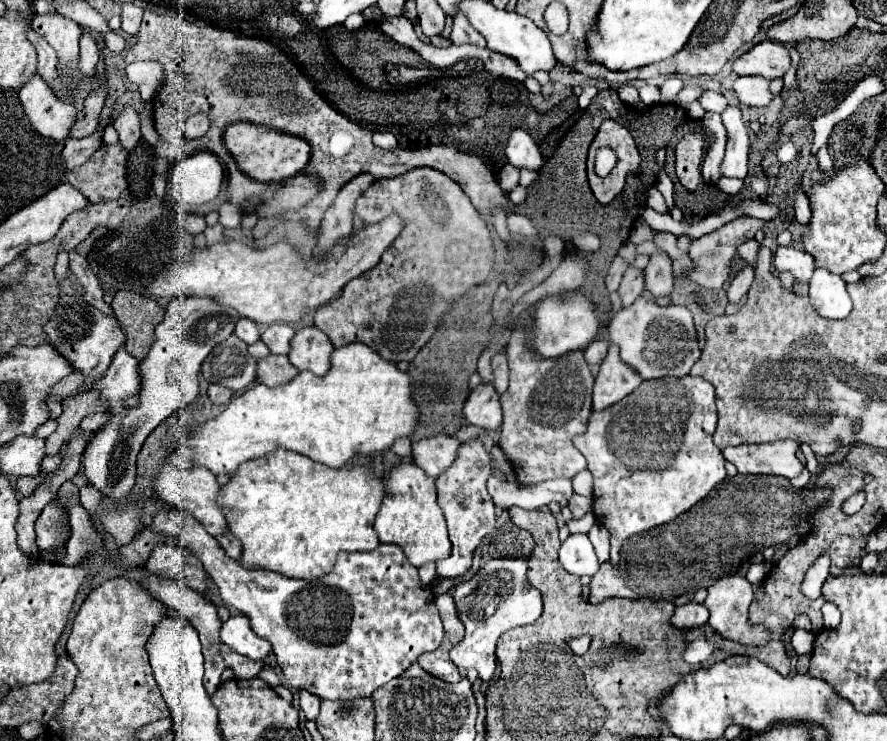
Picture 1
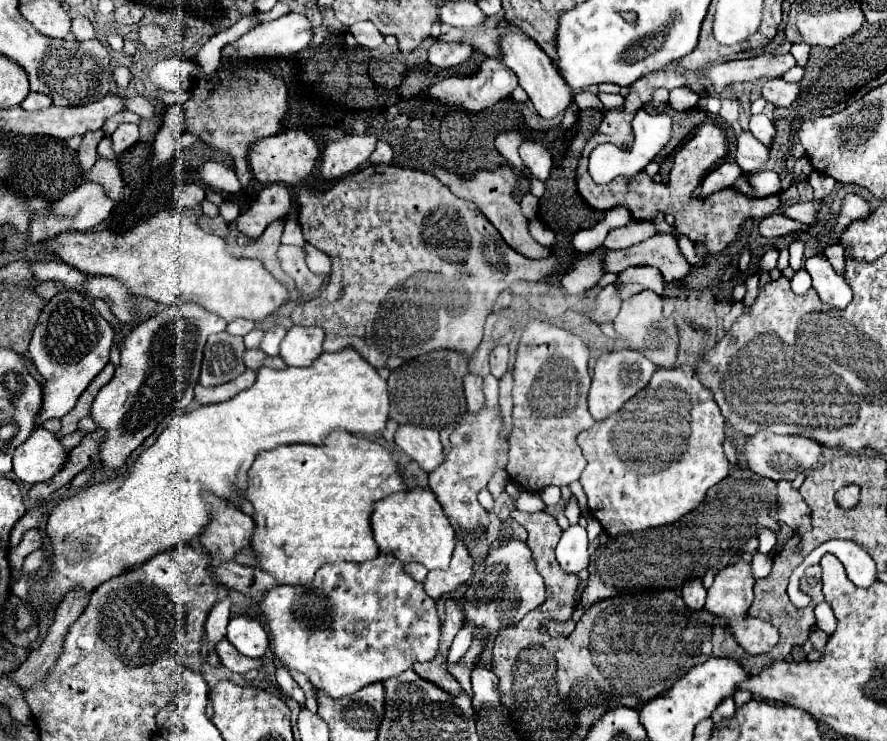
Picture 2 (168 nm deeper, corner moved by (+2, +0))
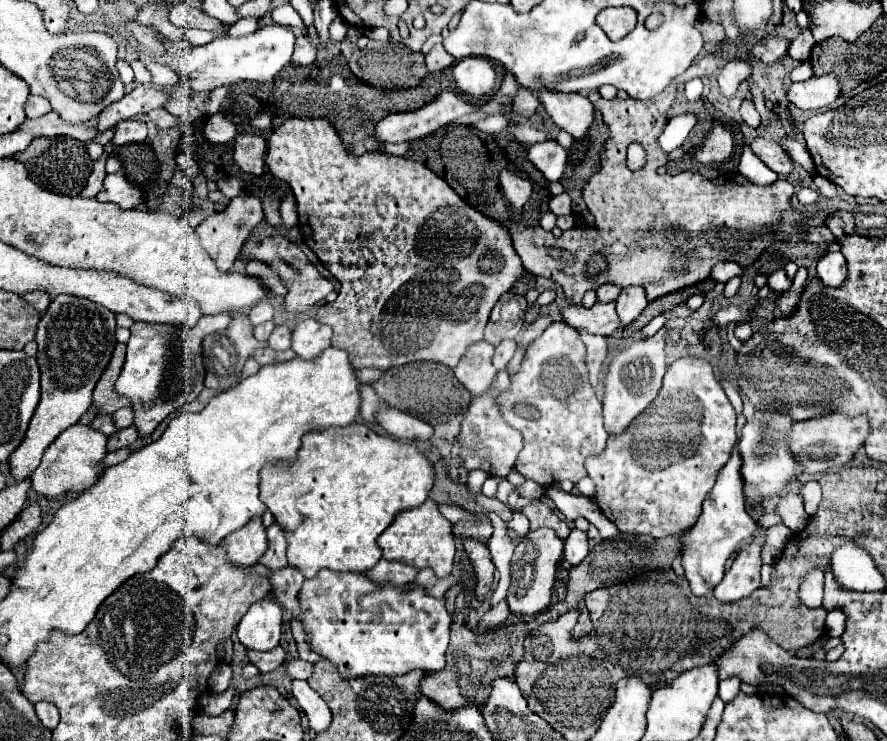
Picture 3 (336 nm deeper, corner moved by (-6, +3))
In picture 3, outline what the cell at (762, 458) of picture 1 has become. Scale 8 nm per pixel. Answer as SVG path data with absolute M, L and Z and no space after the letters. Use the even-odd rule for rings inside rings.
M828 413L828 415L818 415L808 421L798 421L792 427L790 433L790 449L796 453L796 459L800 465L804 465L804 473L826 473L838 467L844 467L850 463L856 455L856 451L864 445L866 437L870 433L870 421L864 415L858 417L848 417L842 413Z

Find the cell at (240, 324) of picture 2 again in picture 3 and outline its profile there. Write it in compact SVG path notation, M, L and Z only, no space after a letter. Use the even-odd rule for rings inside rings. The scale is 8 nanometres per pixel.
M262 301L260 305L254 305L252 309L250 309L250 321L252 321L252 325L260 325L260 323L264 323L264 321L270 321L272 317L274 317L274 307L270 305L270 303L266 303L266 301Z

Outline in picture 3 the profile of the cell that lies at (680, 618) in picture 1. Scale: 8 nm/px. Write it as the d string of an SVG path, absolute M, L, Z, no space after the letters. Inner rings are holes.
M734 449L734 455L724 465L724 469L718 473L716 485L706 495L706 501L702 503L702 513L700 513L696 525L688 533L684 533L684 537L680 539L684 573L686 573L686 579L690 581L692 593L698 595L698 597L708 595L722 581L722 577L724 577L724 563L744 543L750 543L750 541L758 539L758 541L766 541L772 547L782 549L788 543L790 537L792 537L792 533L784 525L776 525L776 527L768 529L766 533L762 533L760 527L752 521L752 517L746 513L744 495L742 495L740 455Z

